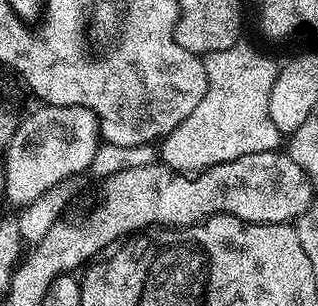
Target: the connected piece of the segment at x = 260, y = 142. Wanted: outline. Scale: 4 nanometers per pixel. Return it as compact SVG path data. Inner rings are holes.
M244 44L227 50L230 52L230 66L234 66L234 70L230 70L230 74L222 74L222 82L206 86L204 100L192 108L192 114L171 134L161 139L161 165L183 172L197 172L252 152L278 150L281 142L283 145L284 135L277 130L269 112L269 96L280 69L279 63Z

